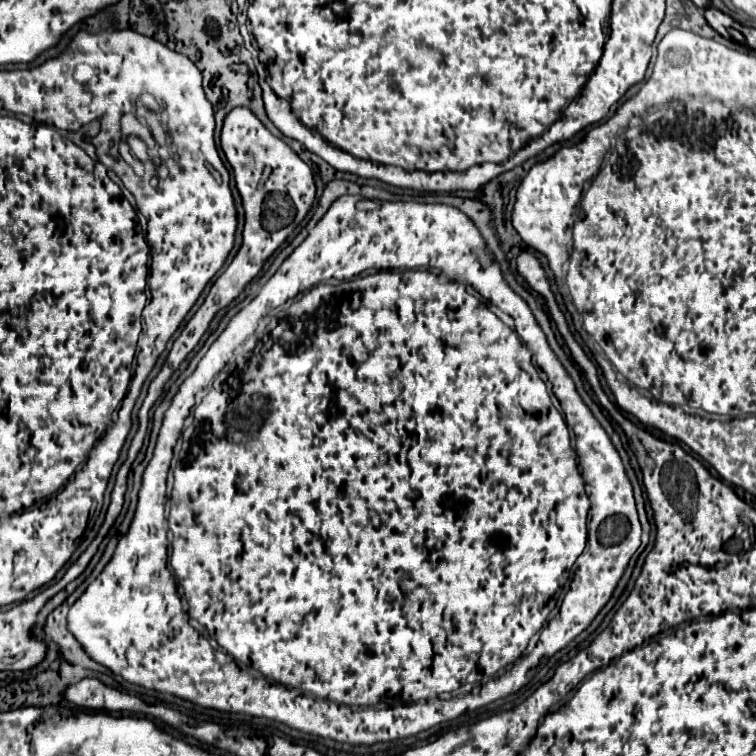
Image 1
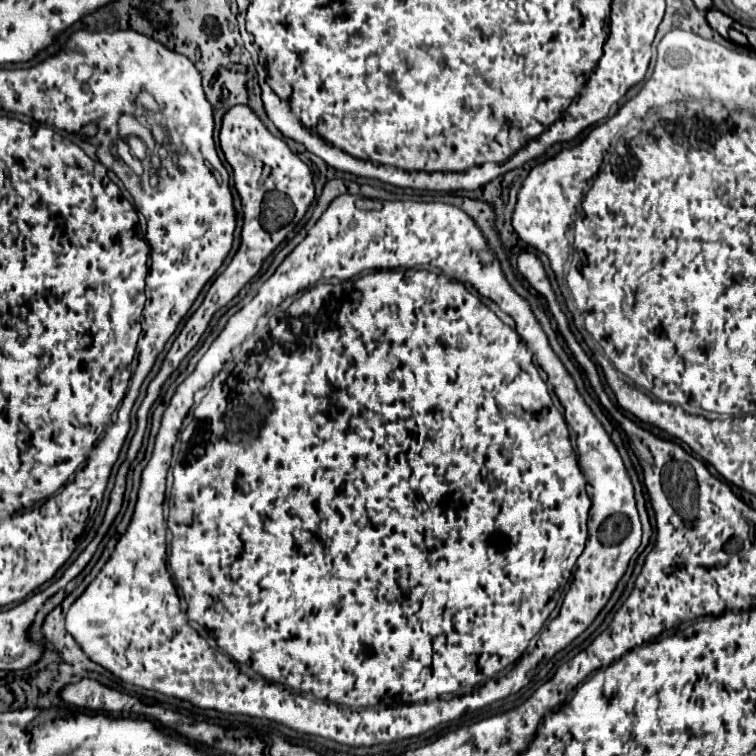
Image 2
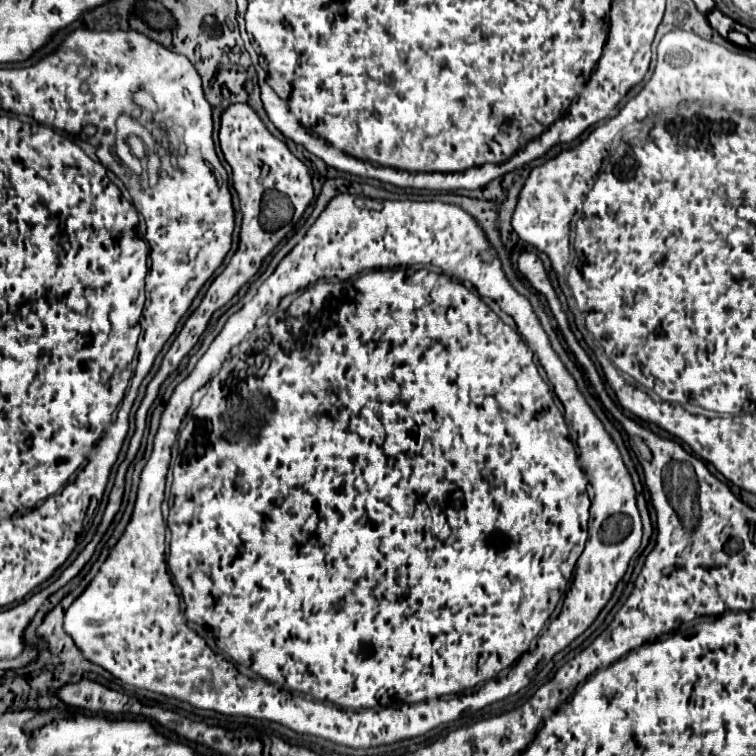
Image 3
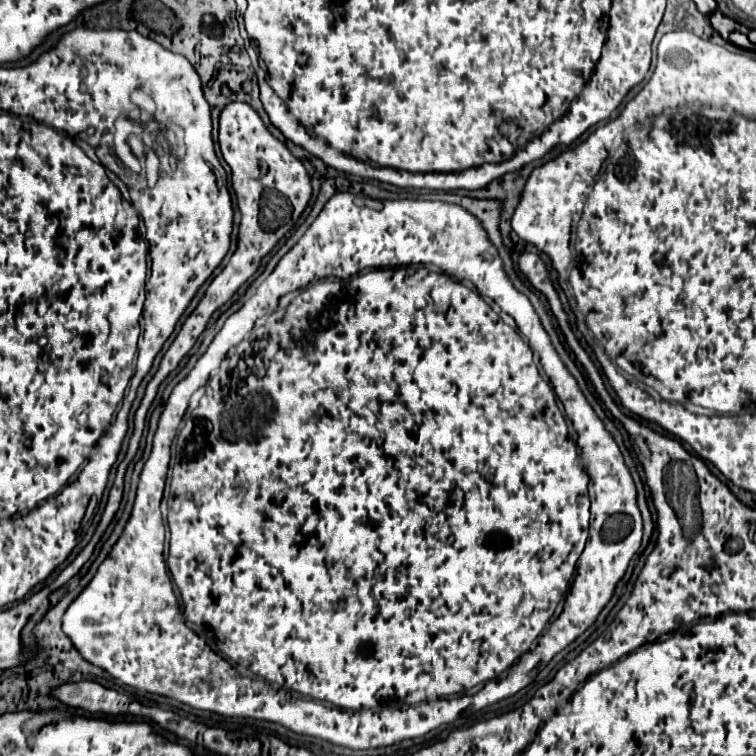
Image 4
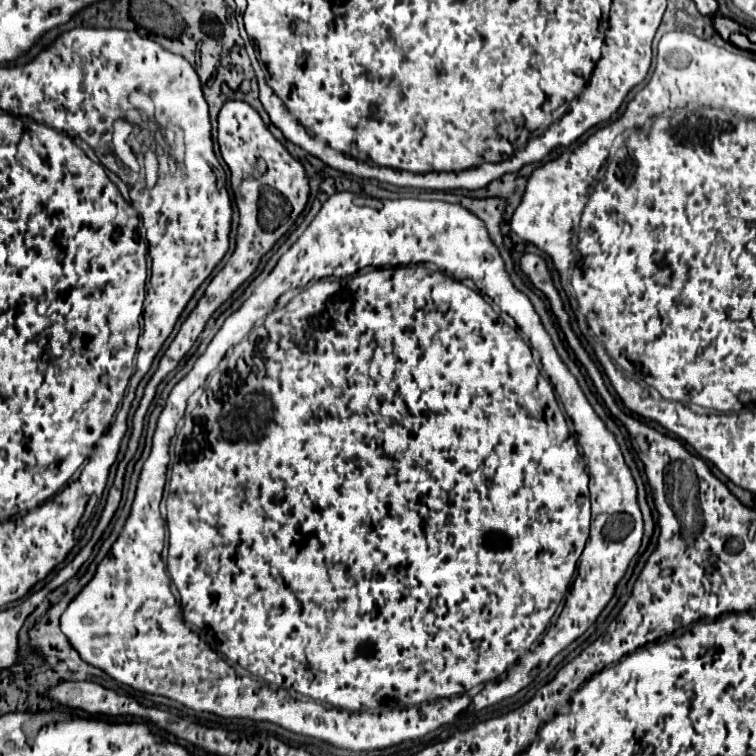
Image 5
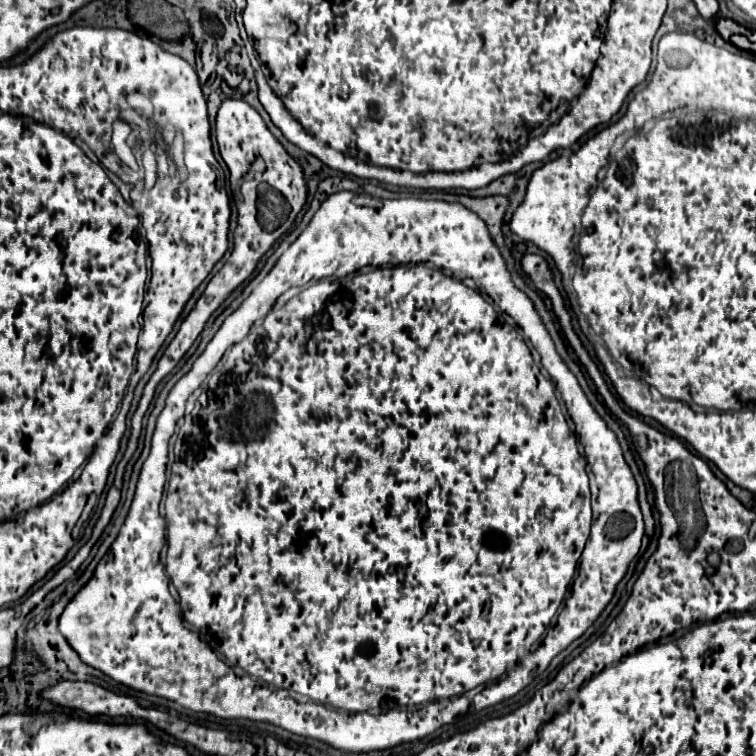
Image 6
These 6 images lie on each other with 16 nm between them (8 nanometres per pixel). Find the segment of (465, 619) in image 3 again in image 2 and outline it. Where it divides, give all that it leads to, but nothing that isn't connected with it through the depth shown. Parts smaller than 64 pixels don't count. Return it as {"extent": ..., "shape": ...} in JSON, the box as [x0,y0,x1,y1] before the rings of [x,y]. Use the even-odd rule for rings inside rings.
{"extent":[66,194,642,748],"shape":[[[342,194],[342,196],[338,196],[338,198],[334,198],[334,200],[330,202],[330,206],[326,208],[326,212],[318,218],[318,222],[316,222],[316,224],[312,226],[312,230],[306,234],[306,238],[304,238],[304,240],[302,240],[302,242],[300,242],[300,244],[298,244],[298,246],[296,246],[296,248],[294,248],[294,250],[282,260],[282,264],[278,266],[278,270],[276,270],[276,272],[274,272],[274,274],[272,274],[272,276],[260,286],[258,294],[256,294],[248,304],[246,304],[240,311],[236,312],[236,314],[226,322],[225,328],[214,340],[204,356],[200,358],[200,361],[191,375],[177,387],[175,394],[168,404],[168,408],[166,408],[163,414],[160,430],[158,430],[158,436],[156,436],[156,442],[154,442],[154,452],[152,452],[152,456],[150,460],[148,460],[144,472],[142,472],[142,480],[140,480],[140,490],[138,490],[138,500],[136,500],[134,516],[132,516],[132,520],[130,520],[126,532],[124,532],[124,536],[118,540],[118,544],[116,544],[112,556],[110,556],[108,562],[102,566],[100,574],[90,582],[90,586],[84,590],[84,594],[82,594],[82,596],[70,606],[70,610],[68,610],[68,614],[66,614],[66,632],[76,640],[76,644],[82,648],[82,652],[84,652],[92,662],[104,666],[106,670],[110,670],[110,672],[112,672],[116,678],[120,678],[122,682],[128,682],[128,684],[134,684],[134,686],[140,686],[140,688],[146,688],[146,690],[156,690],[156,692],[162,692],[162,694],[168,694],[168,696],[180,698],[180,700],[190,702],[192,706],[198,706],[198,708],[208,708],[208,710],[216,710],[216,712],[222,712],[222,714],[246,714],[246,716],[254,716],[254,718],[266,718],[266,720],[280,722],[280,724],[284,724],[284,726],[288,726],[288,728],[292,728],[292,730],[296,730],[296,732],[302,732],[302,734],[322,736],[322,738],[334,740],[334,742],[338,742],[338,744],[354,746],[354,748],[366,748],[366,746],[390,744],[390,742],[396,742],[396,740],[402,740],[402,738],[420,736],[420,734],[428,732],[430,728],[434,728],[434,726],[438,726],[438,724],[442,724],[442,722],[456,720],[456,718],[458,718],[464,710],[468,710],[468,708],[476,708],[476,710],[478,710],[478,708],[484,708],[484,706],[488,706],[488,704],[492,704],[492,702],[496,702],[496,700],[502,700],[502,698],[506,698],[506,696],[510,696],[510,694],[516,694],[520,688],[524,688],[524,686],[534,678],[534,674],[536,674],[536,666],[540,666],[542,662],[548,662],[556,652],[560,652],[562,648],[566,648],[576,636],[580,636],[580,634],[582,634],[582,632],[594,622],[594,618],[598,616],[599,612],[604,606],[606,606],[606,602],[610,600],[610,596],[612,596],[612,592],[614,592],[618,580],[624,576],[624,572],[626,572],[626,568],[628,568],[628,562],[630,562],[632,554],[634,554],[634,552],[638,550],[638,546],[640,546],[640,538],[642,538],[642,524],[640,524],[638,510],[636,510],[634,486],[632,486],[632,480],[630,480],[630,476],[628,476],[628,472],[626,472],[626,468],[624,468],[624,462],[622,462],[622,458],[620,458],[618,448],[614,446],[614,442],[610,440],[608,432],[604,430],[604,426],[600,424],[600,420],[594,416],[594,412],[590,410],[590,406],[588,406],[588,404],[584,402],[584,398],[580,396],[574,378],[568,374],[568,370],[564,368],[564,364],[560,362],[560,358],[558,358],[558,356],[554,354],[554,350],[550,348],[548,336],[544,334],[540,322],[536,320],[536,316],[534,316],[534,312],[532,312],[528,300],[522,298],[522,296],[520,296],[520,294],[508,284],[504,272],[500,270],[500,262],[498,262],[494,250],[490,250],[488,242],[484,240],[484,234],[480,232],[480,228],[476,228],[476,222],[474,222],[464,210],[454,208],[452,204],[444,204],[444,202],[412,202],[412,200],[402,202],[402,200],[398,200],[398,202],[380,202],[380,206],[378,206],[378,204],[374,204],[372,200],[366,200],[366,198],[362,198],[362,196]],[[388,224],[392,224],[392,228],[388,228]],[[390,232],[392,232],[392,234],[390,234]],[[396,232],[398,232],[398,236],[396,236]],[[422,264],[436,266],[436,268],[442,270],[442,274],[436,274],[436,272],[430,272],[430,270],[412,268],[412,266],[422,266]],[[366,268],[372,268],[372,270],[376,268],[376,272],[370,272],[370,274],[366,274],[366,276],[352,278],[354,274],[360,274],[360,272],[366,270]],[[382,268],[400,268],[400,270],[382,270]],[[444,274],[446,274],[446,276],[444,276]],[[330,278],[338,278],[338,280],[344,280],[344,282],[338,282],[338,284],[324,284],[324,282],[320,282],[320,280],[330,280]],[[348,278],[350,278],[350,280],[348,280]],[[456,280],[458,280],[458,282],[456,282]],[[316,282],[320,282],[320,284],[316,284]],[[462,282],[470,282],[470,284],[478,290],[480,296],[486,296],[486,298],[494,300],[494,302],[500,306],[502,312],[510,314],[510,316],[514,318],[514,322],[516,322],[516,330],[512,330],[510,326],[506,326],[506,324],[504,324],[504,322],[502,322],[502,320],[500,320],[500,318],[498,318],[498,316],[496,316],[496,314],[494,314],[494,312],[492,312],[492,310],[490,310],[490,308],[488,308],[478,296],[474,296],[472,292],[468,292],[466,286],[464,286]],[[312,284],[316,284],[316,286],[312,286]],[[308,286],[312,286],[312,288],[308,288]],[[304,288],[308,288],[308,290],[304,290]],[[298,290],[304,290],[304,292],[302,292],[302,294],[290,304],[288,310],[282,310],[282,312],[270,316],[268,324],[266,324],[266,326],[261,325],[262,328],[259,328],[259,323],[262,322],[263,316],[270,314],[271,310],[280,306],[280,302],[282,302],[286,296],[296,294]],[[518,334],[520,334],[524,340],[522,340]],[[243,342],[244,344],[242,344]],[[524,342],[526,342],[526,344],[524,344]],[[528,348],[536,354],[538,364],[540,364],[540,366],[544,368],[544,372],[548,374],[548,382],[552,384],[554,394],[558,396],[558,400],[560,400],[562,406],[564,406],[564,416],[562,416],[562,414],[558,412],[558,408],[554,406],[554,402],[552,402],[552,394],[550,394],[546,382],[540,378],[538,368],[536,368],[534,362],[532,362],[532,352],[530,352]],[[234,349],[240,350],[234,352],[234,358],[232,358],[232,351]],[[230,358],[232,358],[232,360],[230,360]],[[218,370],[220,370],[220,372],[218,372]],[[214,374],[216,374],[216,376],[214,376]],[[212,376],[214,376],[214,378],[212,378]],[[210,380],[212,380],[212,382],[210,382]],[[206,384],[210,384],[210,388],[208,388],[206,396],[202,398],[202,402],[200,402],[200,404],[196,406],[196,410],[194,410],[194,432],[192,432],[192,436],[190,436],[186,442],[182,442],[182,446],[180,446],[180,456],[178,456],[178,462],[176,462],[176,466],[174,466],[172,494],[184,494],[184,496],[180,498],[180,502],[176,502],[176,504],[170,508],[168,526],[166,526],[164,516],[162,516],[162,502],[164,502],[164,490],[166,490],[168,464],[170,464],[170,458],[172,458],[172,446],[174,446],[174,442],[176,442],[176,438],[178,438],[178,430],[180,430],[180,426],[183,426],[184,418],[186,418],[186,414],[188,414],[188,410],[190,410],[190,406],[192,406],[192,396],[194,396],[194,392],[200,390],[200,388],[204,388]],[[564,418],[566,418],[566,420],[564,420]],[[566,422],[572,426],[572,430],[574,430],[576,436],[578,436],[578,438],[576,438],[578,456],[576,456],[576,450],[574,450],[572,442],[570,442],[570,434],[568,434],[568,426],[566,426]],[[578,460],[580,460],[580,464],[578,464]],[[580,466],[582,466],[582,470],[580,470]],[[582,472],[584,472],[584,474],[582,474]],[[584,476],[586,476],[586,480],[588,480],[588,484],[590,484],[590,488],[592,488],[592,506],[590,506],[590,498],[588,498],[586,488],[584,488],[584,486],[586,486]],[[588,510],[590,510],[590,522],[588,522],[588,542],[586,542],[586,538],[584,538],[584,530],[586,530],[586,516],[588,516]],[[614,514],[616,514],[616,522],[606,522],[606,520],[608,520],[610,516],[614,516]],[[166,528],[170,528],[170,532],[172,532],[172,542],[170,542],[170,548],[172,548],[170,568],[172,568],[174,582],[176,582],[178,588],[182,590],[182,596],[184,596],[184,600],[186,600],[186,604],[188,604],[186,614],[184,614],[182,608],[178,606],[178,594],[176,594],[176,588],[174,588],[172,576],[170,576],[168,566],[166,566]],[[584,542],[586,542],[586,548],[584,548]],[[582,550],[584,550],[584,552],[582,552]],[[580,554],[582,554],[582,556],[580,556]],[[578,556],[580,556],[580,558],[578,558]],[[576,560],[578,560],[578,562],[576,562]],[[574,564],[576,564],[574,580],[572,580],[572,584],[570,584],[570,590],[568,590],[566,596],[564,596],[564,602],[562,602],[562,610],[560,610],[560,614],[558,614],[558,616],[548,624],[548,628],[540,634],[540,638],[538,638],[538,646],[536,646],[532,652],[524,654],[526,648],[528,648],[528,644],[530,644],[530,640],[542,630],[542,626],[546,624],[548,616],[550,616],[552,610],[556,608],[556,604],[558,604],[558,600],[560,600],[560,592],[564,590],[564,586],[568,584],[568,580],[570,580],[570,576],[572,576],[572,568],[574,568]],[[186,616],[188,616],[188,618],[186,618]],[[188,620],[198,622],[200,626],[204,626],[204,628],[208,630],[208,634],[216,640],[218,652],[214,652],[214,650],[210,648],[210,644],[208,644],[208,642],[206,642],[196,630],[192,630],[192,628],[188,626]],[[522,654],[524,654],[524,656],[522,656]],[[518,658],[520,658],[520,660],[518,660]],[[514,662],[516,662],[516,664],[514,664]],[[236,664],[242,664],[242,666],[250,668],[254,674],[246,674],[246,672],[242,672]],[[510,664],[512,664],[512,668],[510,668],[506,674],[496,676],[500,670],[504,670],[504,668],[510,666]],[[464,688],[472,688],[472,692],[466,692],[466,694],[462,692],[462,694],[458,694],[458,692],[464,690]]]}

